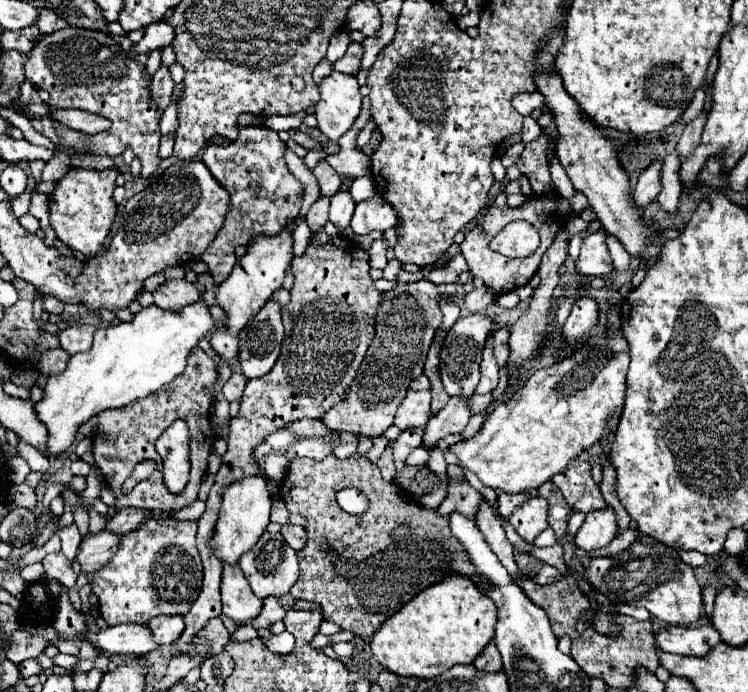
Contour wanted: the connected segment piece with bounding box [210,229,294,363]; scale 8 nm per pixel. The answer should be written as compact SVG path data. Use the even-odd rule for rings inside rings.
M282 229L276 235L254 237L250 241L250 245L246 247L246 253L234 265L230 277L224 283L218 285L216 303L228 313L228 323L224 327L218 327L212 333L210 345L214 347L214 351L218 355L228 359L230 363L238 355L238 333L240 333L240 329L250 321L252 313L256 313L272 297L272 293L276 289L280 289L280 285L284 281L284 275L290 269L290 263L294 259L292 243L294 243L294 239L292 239L292 233L288 229Z

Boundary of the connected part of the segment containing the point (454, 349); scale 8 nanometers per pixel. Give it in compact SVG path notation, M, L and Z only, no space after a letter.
M480 313L458 319L454 327L448 331L440 353L440 377L448 395L470 397L476 391L476 385L480 381L480 355L484 349L484 341L492 331L494 331L492 321Z

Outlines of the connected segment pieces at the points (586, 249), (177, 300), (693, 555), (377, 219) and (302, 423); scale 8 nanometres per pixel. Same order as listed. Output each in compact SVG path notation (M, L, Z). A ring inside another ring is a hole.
M598 231L594 235L588 235L582 241L582 249L580 255L574 263L576 273L584 275L584 277L606 277L608 273L612 273L612 261L610 261L610 253L606 249L604 243L606 233Z
M168 279L158 289L152 291L154 303L162 309L180 309L194 303L200 297L200 291L194 283L186 279Z
M678 549L678 557L680 557L684 563L692 565L692 567L700 567L700 565L706 563L706 555L700 553L700 551L684 551L684 549Z
M374 195L366 201L356 203L356 211L352 217L352 231L356 235L368 235L372 231L384 233L386 229L396 225L396 213L388 201L384 201L380 195Z
M300 419L300 421L292 421L288 425L284 425L286 431L290 431L298 441L302 439L322 439L322 441L330 441L330 447L338 447L342 443L342 435L344 431L336 431L330 429L328 425L324 425L320 419Z

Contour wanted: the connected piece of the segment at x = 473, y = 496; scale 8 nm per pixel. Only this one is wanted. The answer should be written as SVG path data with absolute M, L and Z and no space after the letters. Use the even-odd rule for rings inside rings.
M452 481L450 497L446 497L436 511L438 515L448 515L458 507L460 513L466 513L466 517L474 519L482 503L484 503L484 497L474 487L470 487L468 481Z

